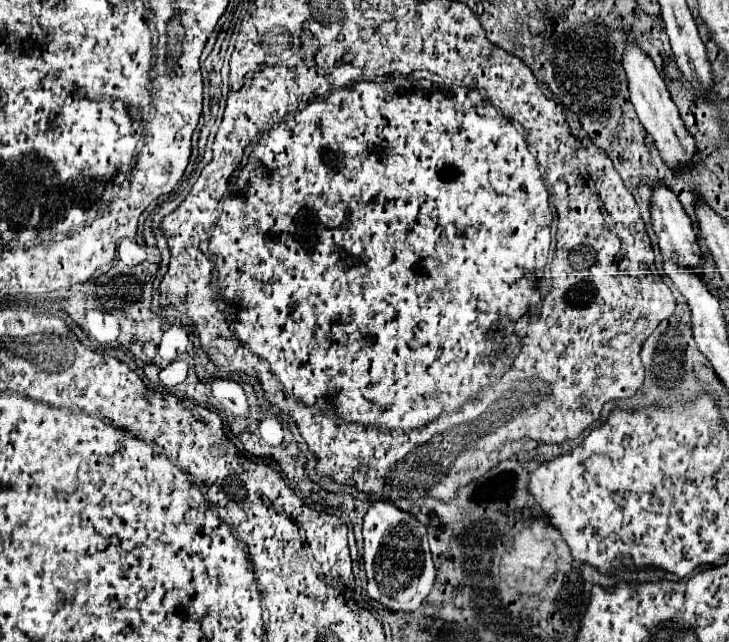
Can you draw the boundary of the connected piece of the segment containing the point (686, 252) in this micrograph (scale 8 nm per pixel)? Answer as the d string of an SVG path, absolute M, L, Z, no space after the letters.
M656 183L652 189L650 199L650 217L652 217L652 229L658 237L658 245L662 251L662 257L678 259L680 265L686 265L690 269L696 269L700 265L700 247L696 243L696 233L692 229L692 221L686 215L684 207L680 205L678 197L672 193L672 189L664 183Z

